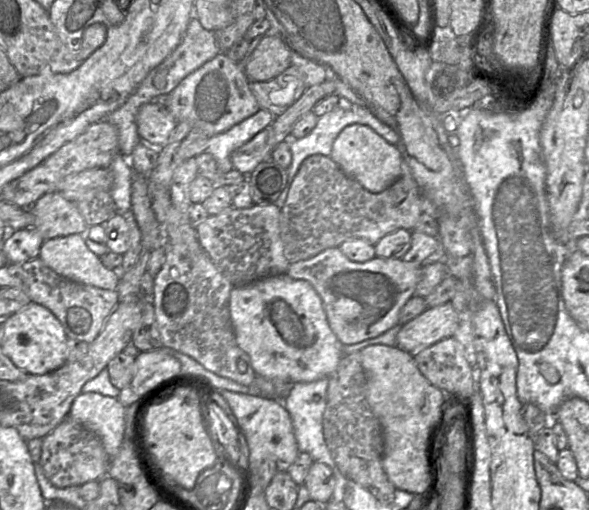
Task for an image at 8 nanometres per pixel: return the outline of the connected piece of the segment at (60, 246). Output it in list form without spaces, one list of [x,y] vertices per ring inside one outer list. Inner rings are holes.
[[[73,234],[45,240],[39,258],[50,269],[71,281],[117,290],[119,275],[107,269],[86,245],[86,237]]]

